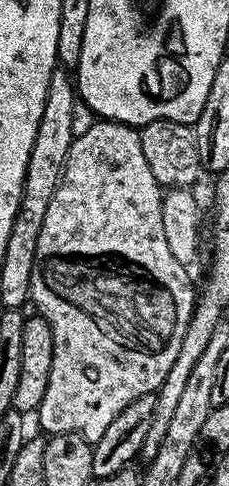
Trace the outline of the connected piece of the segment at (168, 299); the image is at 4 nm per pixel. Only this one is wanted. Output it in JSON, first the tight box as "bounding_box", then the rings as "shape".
{"bounding_box":[30,120,196,444],"shape":[[[95,120],[84,136],[75,138],[70,145],[66,157],[66,166],[62,170],[62,181],[56,188],[56,196],[48,204],[48,212],[44,215],[44,225],[40,227],[40,240],[36,240],[36,260],[32,264],[32,280],[30,281],[30,302],[37,313],[52,328],[52,372],[48,375],[48,389],[44,391],[44,400],[40,400],[40,408],[36,411],[36,419],[47,431],[47,435],[79,434],[92,444],[104,436],[108,424],[132,404],[132,400],[140,400],[140,396],[158,391],[164,384],[164,376],[168,376],[168,368],[176,361],[176,352],[180,352],[180,344],[184,341],[184,332],[190,323],[196,301],[195,287],[190,287],[191,271],[172,256],[168,248],[168,239],[164,236],[164,216],[162,215],[163,187],[158,185],[156,176],[152,176],[152,168],[148,168],[148,160],[144,160],[141,133],[133,126],[125,126],[123,122]]]}

